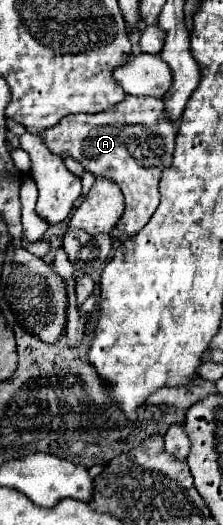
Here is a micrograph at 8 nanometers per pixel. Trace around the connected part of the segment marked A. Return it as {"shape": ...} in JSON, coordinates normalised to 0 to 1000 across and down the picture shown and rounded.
{"shape":[[[561,183],[507,210],[291,221],[265,236],[193,248],[175,259],[238,293],[318,293],[426,335],[507,339],[534,350],[561,373],[561,404],[534,415],[525,438],[605,446],[659,427],[713,389],[713,339],[767,312],[785,251],[776,236],[731,221],[731,194],[713,187]]]}

